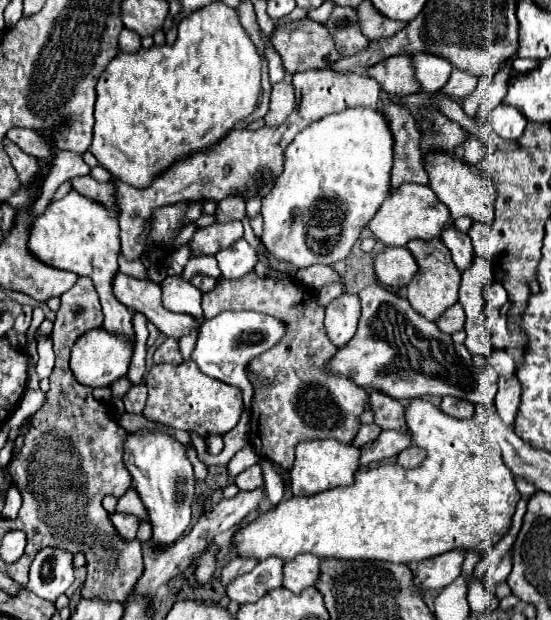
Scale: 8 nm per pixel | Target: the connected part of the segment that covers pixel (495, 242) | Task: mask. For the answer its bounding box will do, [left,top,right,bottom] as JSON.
[469,222,505,258]

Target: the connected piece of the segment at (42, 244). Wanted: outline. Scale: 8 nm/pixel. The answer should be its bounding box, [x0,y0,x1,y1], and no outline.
[29,192,133,338]

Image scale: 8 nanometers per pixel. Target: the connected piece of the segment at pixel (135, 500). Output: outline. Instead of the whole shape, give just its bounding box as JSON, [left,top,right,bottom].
[115,488,149,520]

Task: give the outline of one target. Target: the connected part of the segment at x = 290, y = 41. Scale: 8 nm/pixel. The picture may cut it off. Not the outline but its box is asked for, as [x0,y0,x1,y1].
[271,18,341,74]

